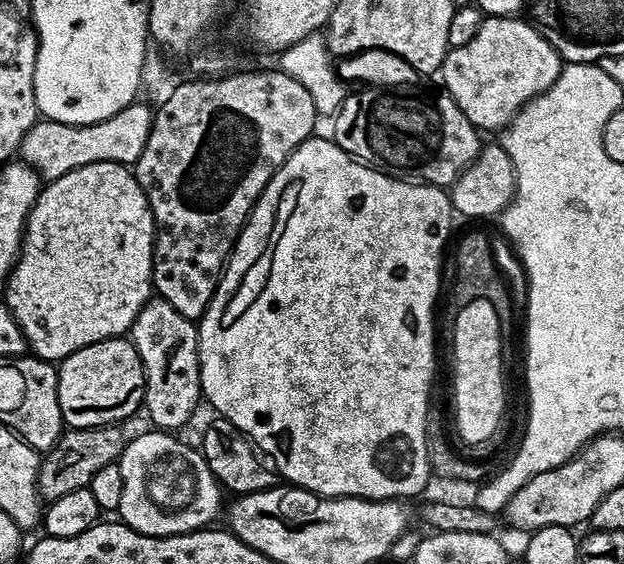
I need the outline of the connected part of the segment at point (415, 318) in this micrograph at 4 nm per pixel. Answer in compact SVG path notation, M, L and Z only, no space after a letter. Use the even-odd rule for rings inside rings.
M311 136L311 137L310 137L310 138L309 138L309 139L307 139L307 141L306 141L306 142L304 142L304 143L303 143L303 144L299 144L299 148L295 148L295 152L291 152L291 156L287 156L287 160L286 160L286 161L285 161L285 162L284 162L284 164L282 164L282 165L281 165L281 167L279 167L279 169L278 169L278 170L277 170L277 171L276 171L276 172L275 172L275 176L274 176L274 177L273 177L273 179L271 179L271 181L269 181L269 183L268 183L268 184L267 184L267 188L266 188L266 189L265 189L265 190L264 190L264 191L263 191L263 193L262 193L262 194L261 194L261 195L260 195L260 196L259 196L259 200L258 200L258 201L257 201L257 203L256 203L256 204L254 204L254 206L253 206L253 210L252 210L252 211L251 211L251 213L249 213L249 219L247 219L247 221L246 221L246 222L245 222L245 226L244 226L244 227L243 227L243 229L242 229L242 230L241 230L241 234L240 234L240 235L239 235L239 236L238 236L238 237L237 237L237 242L236 242L236 244L235 244L235 245L233 245L233 252L232 252L232 254L230 254L230 255L229 255L229 261L228 261L228 262L226 262L226 263L225 263L225 268L224 268L224 270L222 270L222 271L221 271L221 273L220 273L220 275L219 275L219 281L218 281L218 284L217 284L217 291L215 291L215 293L213 293L213 298L212 298L212 299L211 299L211 300L210 300L210 301L209 301L209 306L208 306L208 308L206 308L206 309L205 309L205 315L203 315L203 316L202 316L202 318L200 318L200 320L199 320L199 321L198 321L198 322L197 322L197 332L198 332L198 364L200 364L200 366L201 366L201 393L202 393L202 395L203 395L203 398L204 398L204 401L205 401L205 402L206 402L206 403L207 403L207 402L208 402L208 401L209 401L209 402L210 402L210 404L211 404L211 405L213 405L213 406L214 406L214 408L215 408L215 409L217 409L217 411L216 411L216 413L217 413L217 414L218 414L218 415L221 415L221 416L223 416L223 417L225 417L225 418L226 418L226 419L227 419L227 420L228 420L228 421L229 421L229 423L231 423L231 425L232 425L232 426L233 426L233 428L234 428L234 430L236 430L236 431L237 431L237 433L238 433L238 434L240 434L240 435L242 435L242 436L244 436L244 437L246 437L246 438L248 438L248 439L249 439L249 441L250 441L250 442L252 442L252 443L253 443L253 445L254 445L254 447L256 447L256 449L257 449L257 450L258 450L258 451L260 451L260 453L261 453L261 454L262 454L262 455L265 455L265 456L267 456L267 458L268 458L268 454L269 454L269 458L270 458L270 459L269 459L269 458L268 458L268 461L269 461L269 462L270 462L270 463L271 463L271 466L272 466L272 469L273 469L273 470L274 470L274 471L276 471L276 473L277 473L277 474L278 474L278 475L280 475L280 477L281 477L281 474L282 474L282 476L283 476L283 477L285 477L285 478L282 478L282 479L284 479L284 481L285 481L285 482L286 482L286 483L288 483L288 485L291 485L291 486L302 486L302 488L303 488L303 489L305 489L305 490L309 490L309 491L310 491L310 492L311 492L311 493L312 493L312 494L319 494L319 495L321 495L321 497L323 497L323 498L367 498L367 499L370 499L370 500L409 500L409 497L411 497L411 496L412 496L412 494L417 494L417 493L419 493L419 492L420 492L420 490L421 490L421 489L423 489L423 488L424 488L424 486L425 486L425 485L427 485L427 484L428 484L428 482L429 482L429 478L430 478L430 479L431 479L431 467L430 467L430 464L429 464L429 440L428 440L428 437L427 437L427 429L426 429L426 430L425 430L425 425L427 425L427 424L428 424L428 422L429 422L429 385L431 385L431 384L432 384L432 382L433 382L433 369L435 369L435 368L436 368L436 366L437 366L437 346L436 346L436 344L435 344L435 343L433 343L433 305L435 305L435 304L436 304L436 302L437 302L437 293L439 293L439 292L440 292L440 290L441 290L441 253L443 253L443 252L444 252L444 250L445 250L445 241L447 241L447 240L448 240L448 238L449 238L449 229L451 229L451 228L452 228L452 226L453 226L453 218L454 218L454 219L455 219L455 211L454 211L454 209L453 209L453 204L452 204L452 201L451 201L451 198L450 198L450 195L449 195L449 194L448 194L448 193L446 193L446 191L445 191L445 190L444 190L444 189L442 189L442 187L440 187L440 186L431 186L431 185L428 185L428 184L426 184L426 183L424 183L424 182L418 182L418 181L416 181L416 180L406 180L406 179L405 179L405 178L404 178L404 177L401 177L401 176L394 176L394 175L392 175L392 174L390 174L390 173L388 173L388 172L386 172L386 171L383 171L383 170L379 170L379 169L376 169L376 168L374 168L374 167L372 167L372 166L370 166L370 165L368 165L368 164L366 164L366 163L364 163L364 162L358 162L358 161L357 161L357 159L355 159L355 158L352 158L352 156L351 156L351 155L349 155L349 154L348 154L348 153L347 153L347 152L343 152L343 148L339 148L339 147L338 147L338 146L337 146L337 143L336 143L336 142L334 142L334 141L332 141L332 140L330 140L330 139L329 139L329 138L328 138L328 137L325 137L325 138L326 138L326 139L325 139L325 138L317 138L317 137L318 137L318 136Z

